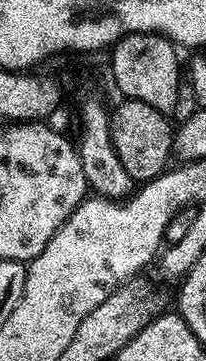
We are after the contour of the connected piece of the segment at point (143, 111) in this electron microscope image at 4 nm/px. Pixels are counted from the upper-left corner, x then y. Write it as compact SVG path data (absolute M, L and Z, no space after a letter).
M125 98L112 111L109 119L113 147L123 164L127 168L127 176L133 178L134 183L144 184L152 178L164 174L170 165L169 154L175 150L175 130L170 119L161 111L151 108L151 104L143 104L134 98Z

